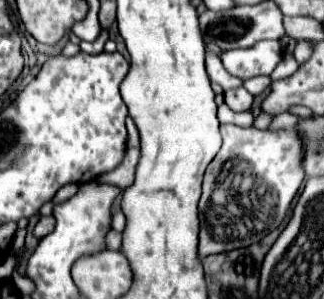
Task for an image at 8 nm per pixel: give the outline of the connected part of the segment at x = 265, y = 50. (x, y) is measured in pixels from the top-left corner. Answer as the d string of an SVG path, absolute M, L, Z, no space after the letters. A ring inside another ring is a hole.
M260 41L248 49L222 51L220 59L230 75L250 79L256 75L270 75L280 63L282 45L280 41Z

